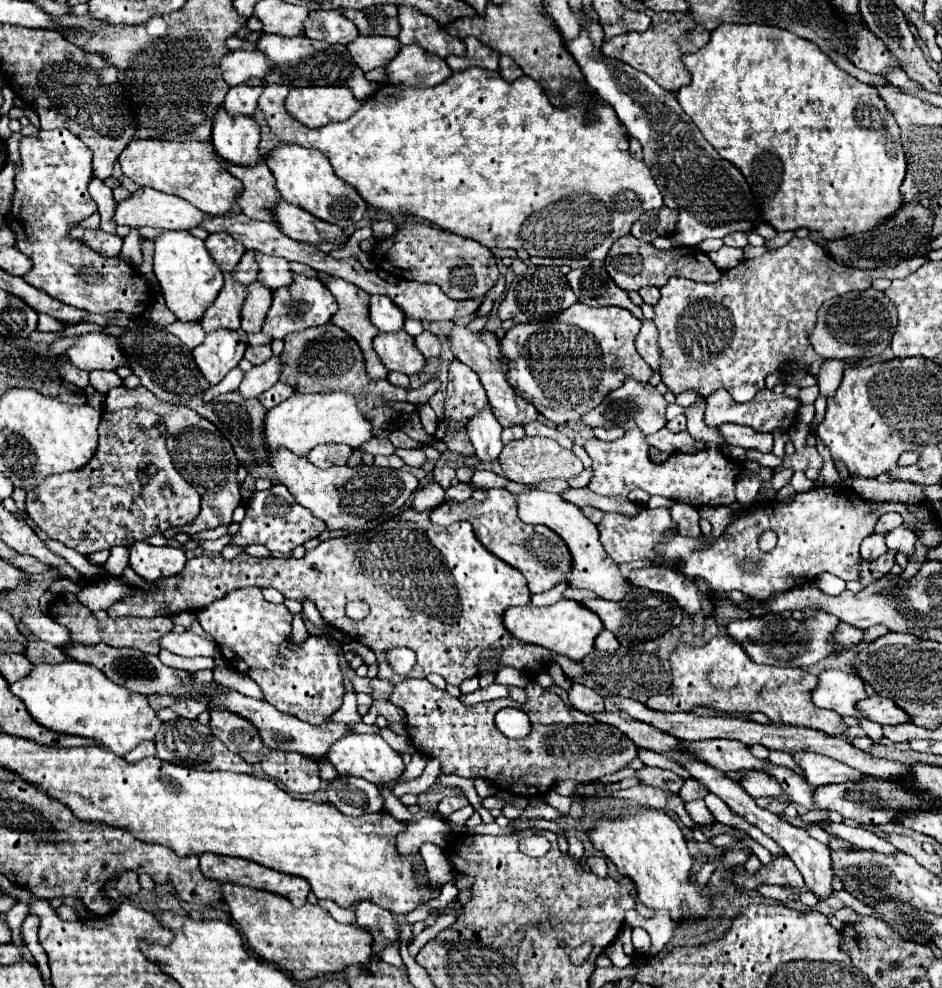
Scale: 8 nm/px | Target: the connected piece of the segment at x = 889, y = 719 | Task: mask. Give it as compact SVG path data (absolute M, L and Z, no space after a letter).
M878 694L862 700L858 704L858 710L878 724L904 724L904 722L912 720L906 712L902 712L894 704L894 700L890 700L886 696L878 696Z

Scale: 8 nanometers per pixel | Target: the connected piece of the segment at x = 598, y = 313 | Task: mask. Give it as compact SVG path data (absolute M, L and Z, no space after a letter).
M576 302L572 308L564 310L558 318L540 324L516 324L512 326L506 336L500 340L500 356L508 360L508 384L530 402L546 420L554 424L564 422L580 422L580 418L594 410L606 394L620 388L628 378L646 384L652 378L652 368L642 360L636 350L636 336L642 328L642 322L636 320L624 308L606 306L606 308L592 308L582 302Z

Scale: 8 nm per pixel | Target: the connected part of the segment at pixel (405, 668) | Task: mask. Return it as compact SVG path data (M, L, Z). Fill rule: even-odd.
M394 648L390 652L390 666L398 674L407 674L415 663L416 655L408 648Z

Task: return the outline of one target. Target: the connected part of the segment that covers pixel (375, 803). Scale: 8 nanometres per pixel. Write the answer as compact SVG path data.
M338 776L336 780L328 782L326 796L332 806L348 816L382 812L384 808L384 798L376 784L352 776Z

